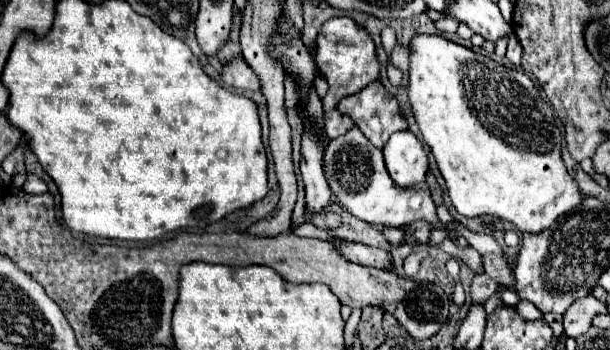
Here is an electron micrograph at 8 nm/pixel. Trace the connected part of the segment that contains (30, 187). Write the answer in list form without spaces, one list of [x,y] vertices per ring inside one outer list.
[[[28,175],[26,183],[24,183],[24,191],[26,191],[26,193],[32,193],[32,195],[40,195],[40,193],[46,193],[48,187],[46,187],[46,183],[44,183],[42,179],[38,179],[36,175]]]

